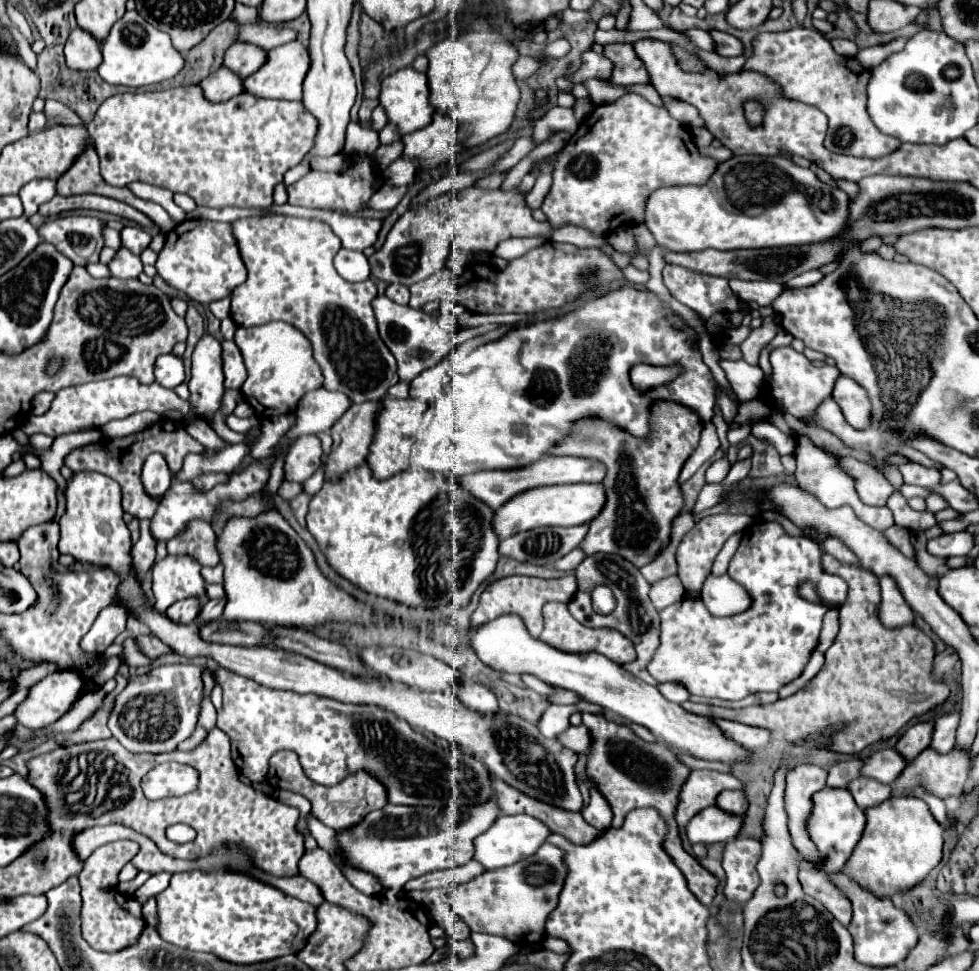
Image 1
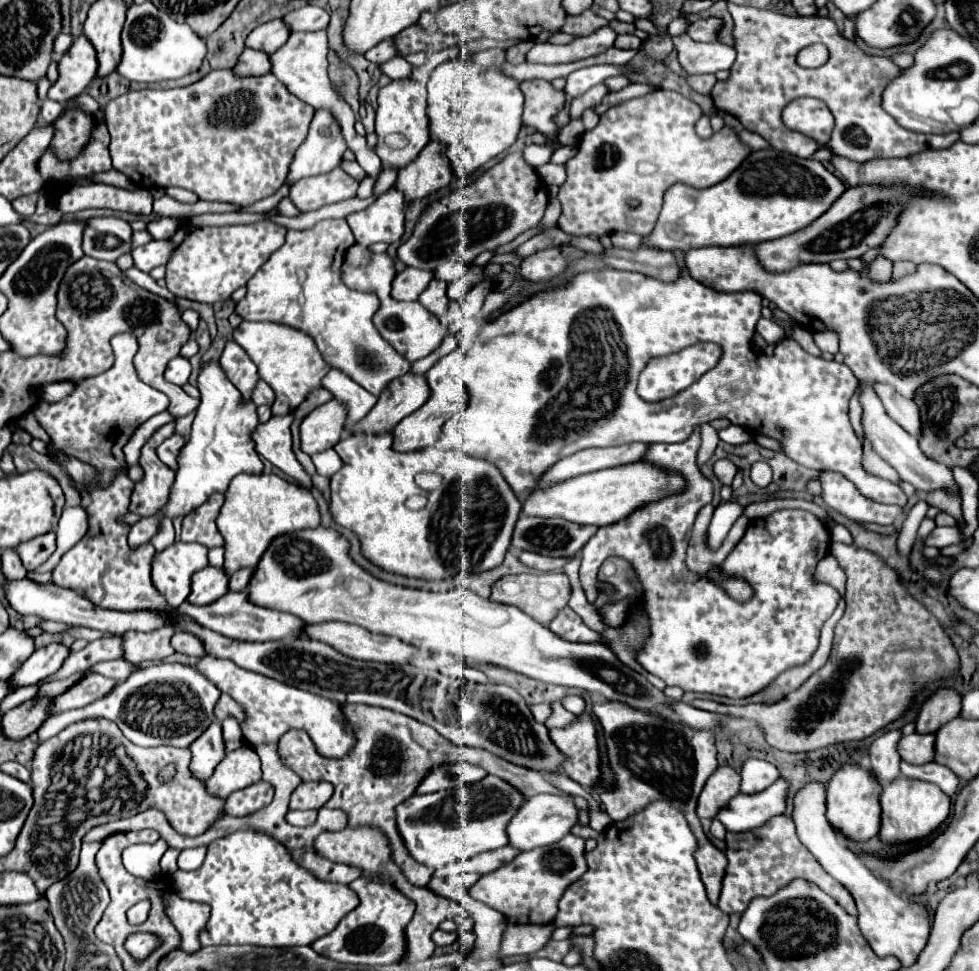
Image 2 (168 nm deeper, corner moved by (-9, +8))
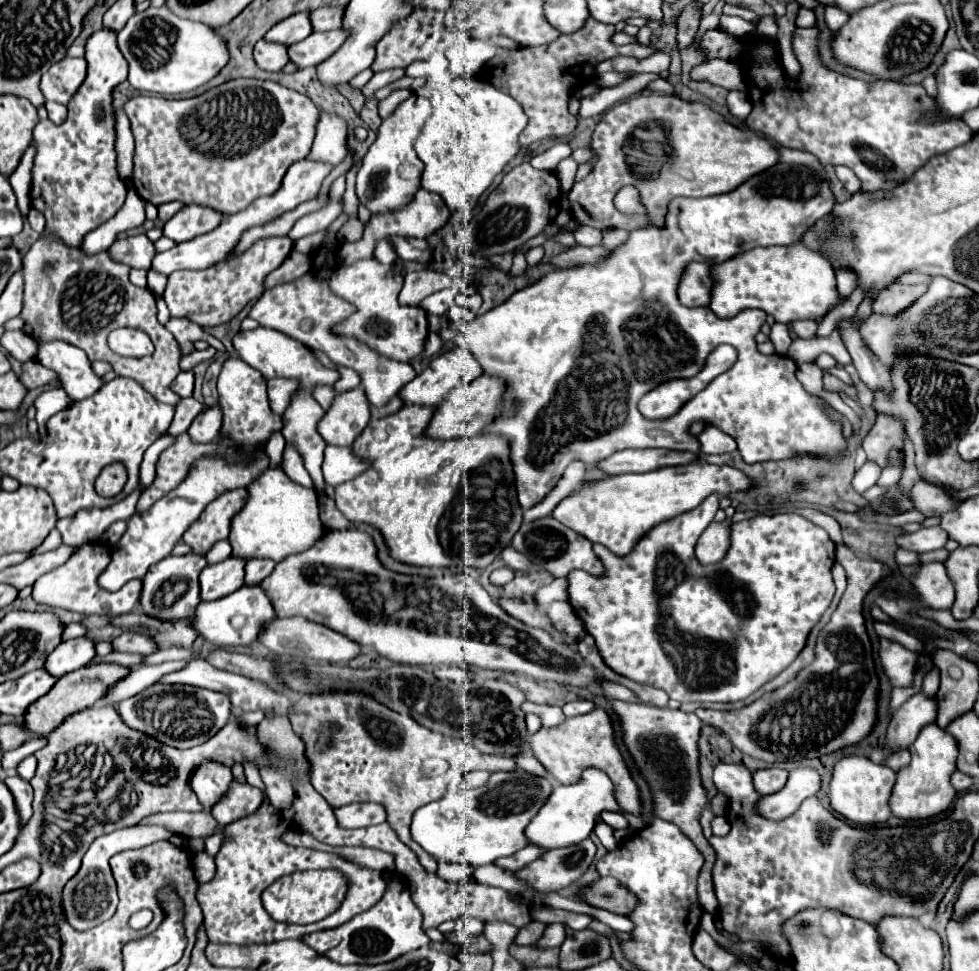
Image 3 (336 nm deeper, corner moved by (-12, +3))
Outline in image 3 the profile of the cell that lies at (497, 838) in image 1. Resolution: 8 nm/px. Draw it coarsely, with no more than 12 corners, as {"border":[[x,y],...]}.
{"border":[[586,768],[556,784],[526,828],[532,844],[562,848],[618,810],[612,780]]}

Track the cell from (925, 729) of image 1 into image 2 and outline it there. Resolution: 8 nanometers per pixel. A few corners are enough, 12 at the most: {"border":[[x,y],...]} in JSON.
{"border":[[939,689],[921,707],[915,731],[935,733],[961,711],[961,695]]}

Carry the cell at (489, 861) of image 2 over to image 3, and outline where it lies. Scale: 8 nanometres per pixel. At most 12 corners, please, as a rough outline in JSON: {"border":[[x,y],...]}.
{"border":[[540,846],[518,850],[508,858],[500,858],[496,866],[504,870],[522,870],[526,864],[546,852]]}

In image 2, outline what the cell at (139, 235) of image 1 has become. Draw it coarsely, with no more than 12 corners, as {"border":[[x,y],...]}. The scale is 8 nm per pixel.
{"border":[[177,217],[147,223],[153,239],[169,239],[179,227]]}

